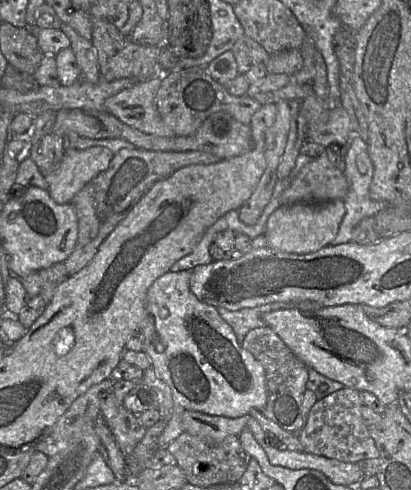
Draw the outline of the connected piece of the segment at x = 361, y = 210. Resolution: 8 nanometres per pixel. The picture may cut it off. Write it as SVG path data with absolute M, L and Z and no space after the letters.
M360 134L352 136L346 154L344 174L348 182L348 191L344 198L346 214L339 227L333 245L352 241L354 227L365 217L372 216L388 205L370 197L369 188L375 172L367 142Z

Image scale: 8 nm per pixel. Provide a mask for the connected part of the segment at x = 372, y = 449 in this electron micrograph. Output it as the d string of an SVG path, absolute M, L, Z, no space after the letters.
M344 388L319 399L313 405L299 433L303 450L318 456L353 463L378 458L379 451L362 417L362 406L360 392L353 388Z

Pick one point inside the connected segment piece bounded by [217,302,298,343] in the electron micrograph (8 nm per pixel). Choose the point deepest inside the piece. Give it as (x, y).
(242, 321)

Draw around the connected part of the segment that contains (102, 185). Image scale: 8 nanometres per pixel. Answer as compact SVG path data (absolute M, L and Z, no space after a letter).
M133 148L122 149L117 152L111 160L109 167L87 183L70 202L76 211L78 219L78 238L73 252L63 262L68 275L71 276L76 274L89 264L98 252L101 244L107 239L118 224L128 216L154 183L168 177L183 167L189 165L210 165L225 159L229 158L220 159L211 153L199 150L186 152L163 152Z

